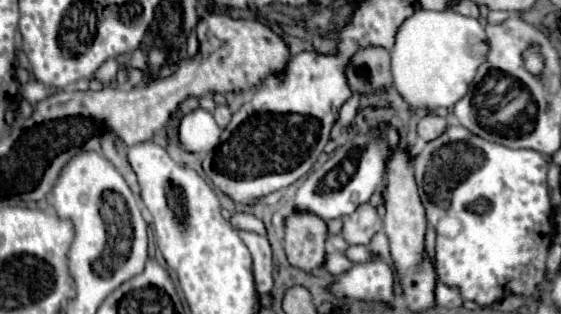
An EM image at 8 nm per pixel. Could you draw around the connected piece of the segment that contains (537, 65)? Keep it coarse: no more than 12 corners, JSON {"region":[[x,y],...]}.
{"region":[[538,44],[524,52],[524,66],[530,74],[540,76],[544,60]]}

